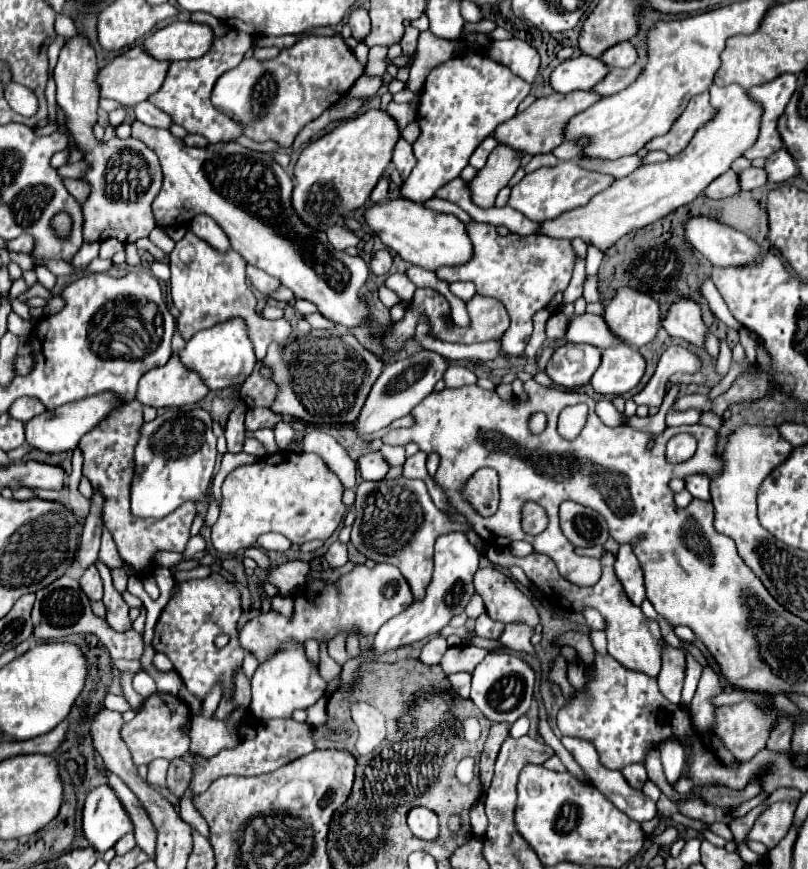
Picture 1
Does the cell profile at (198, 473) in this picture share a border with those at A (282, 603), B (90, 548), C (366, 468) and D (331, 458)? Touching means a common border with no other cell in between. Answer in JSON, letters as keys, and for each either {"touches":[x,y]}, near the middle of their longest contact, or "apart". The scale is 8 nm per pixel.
{"A":"apart","B":"apart","C":"apart","D":"apart"}

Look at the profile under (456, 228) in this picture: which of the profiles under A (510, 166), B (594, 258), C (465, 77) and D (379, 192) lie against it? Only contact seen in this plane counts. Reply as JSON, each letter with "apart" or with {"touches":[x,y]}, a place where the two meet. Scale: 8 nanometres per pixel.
{"A":"apart","B":"apart","C":{"touches":[411,200]},"D":{"touches":[378,202]}}

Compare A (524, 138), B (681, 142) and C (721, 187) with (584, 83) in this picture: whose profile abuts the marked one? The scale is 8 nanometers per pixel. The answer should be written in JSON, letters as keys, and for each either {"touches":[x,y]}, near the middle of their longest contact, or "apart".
{"A":{"touches":[573,91]},"B":"apart","C":"apart"}

